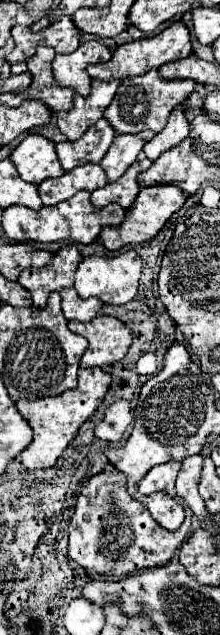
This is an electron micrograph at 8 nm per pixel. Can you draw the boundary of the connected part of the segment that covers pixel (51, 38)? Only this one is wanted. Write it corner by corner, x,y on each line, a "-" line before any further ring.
60,18
56,24
50,24
42,30
42,44
52,46
58,54
74,52
80,46
80,30
74,26
72,18

